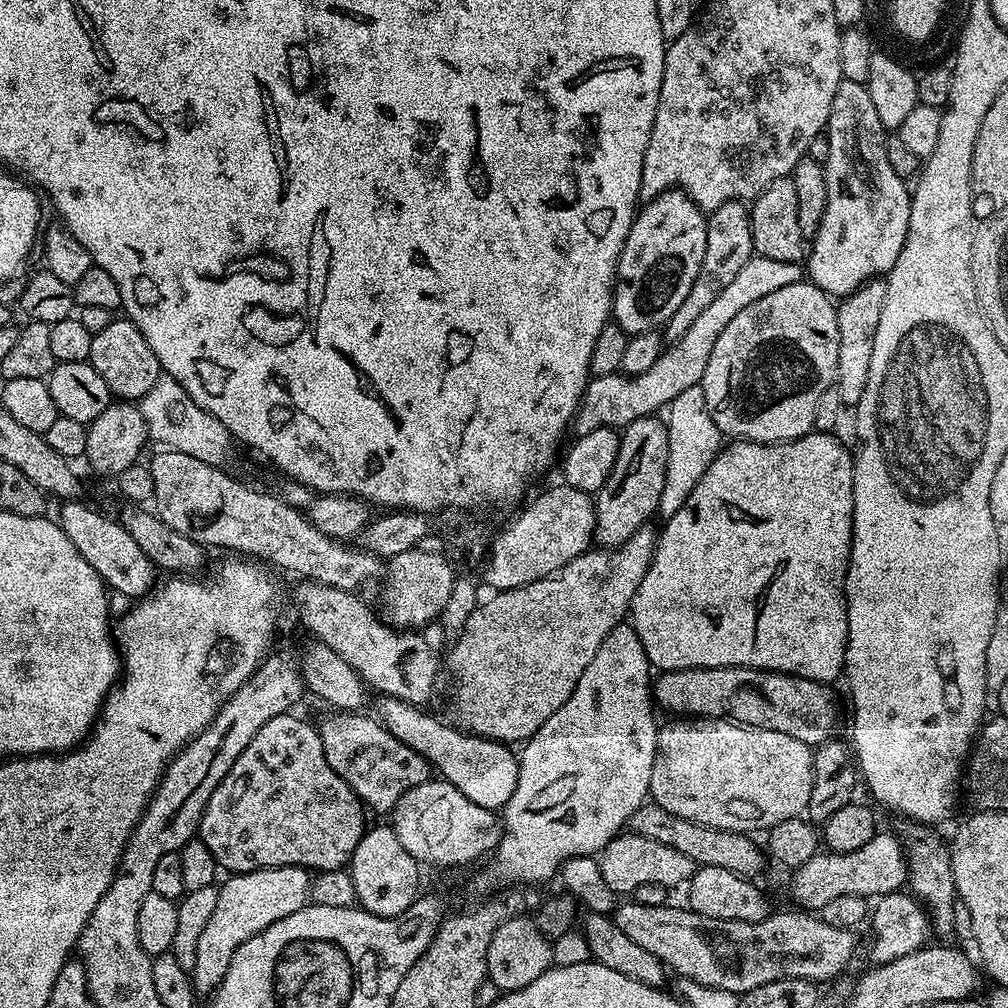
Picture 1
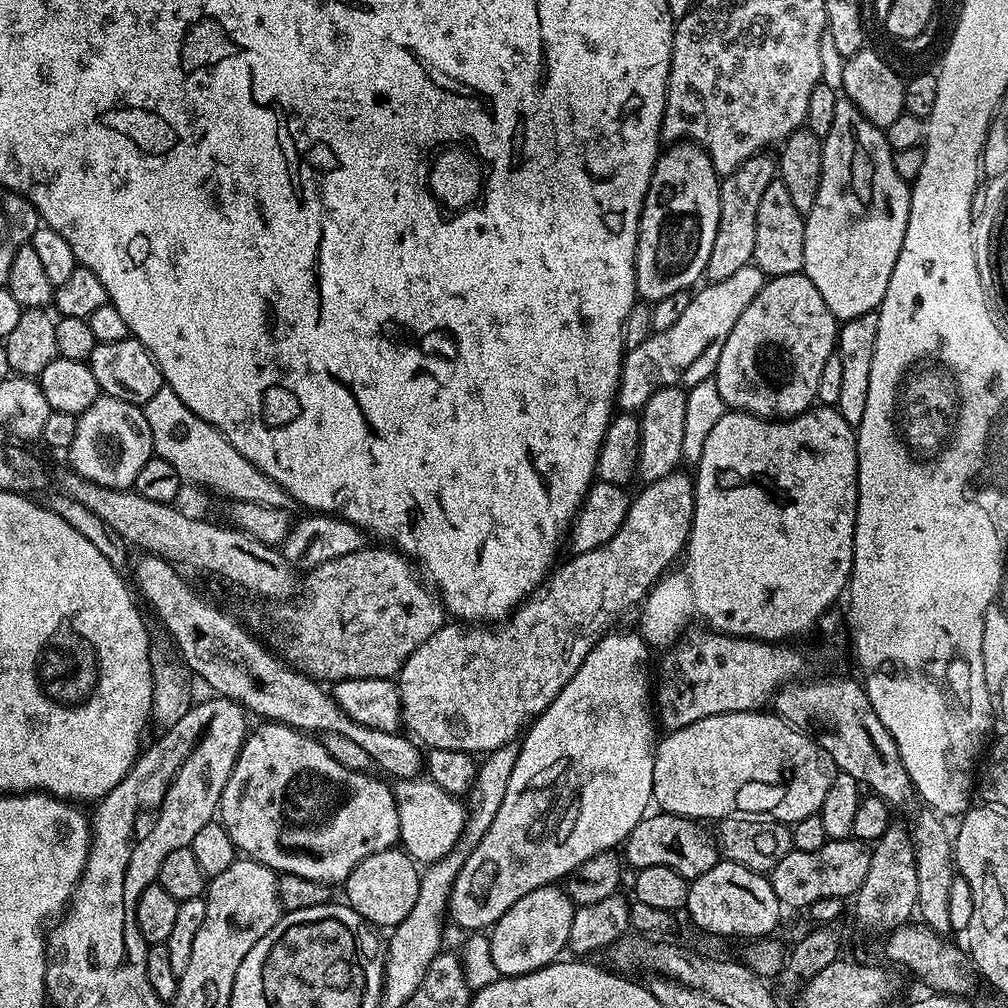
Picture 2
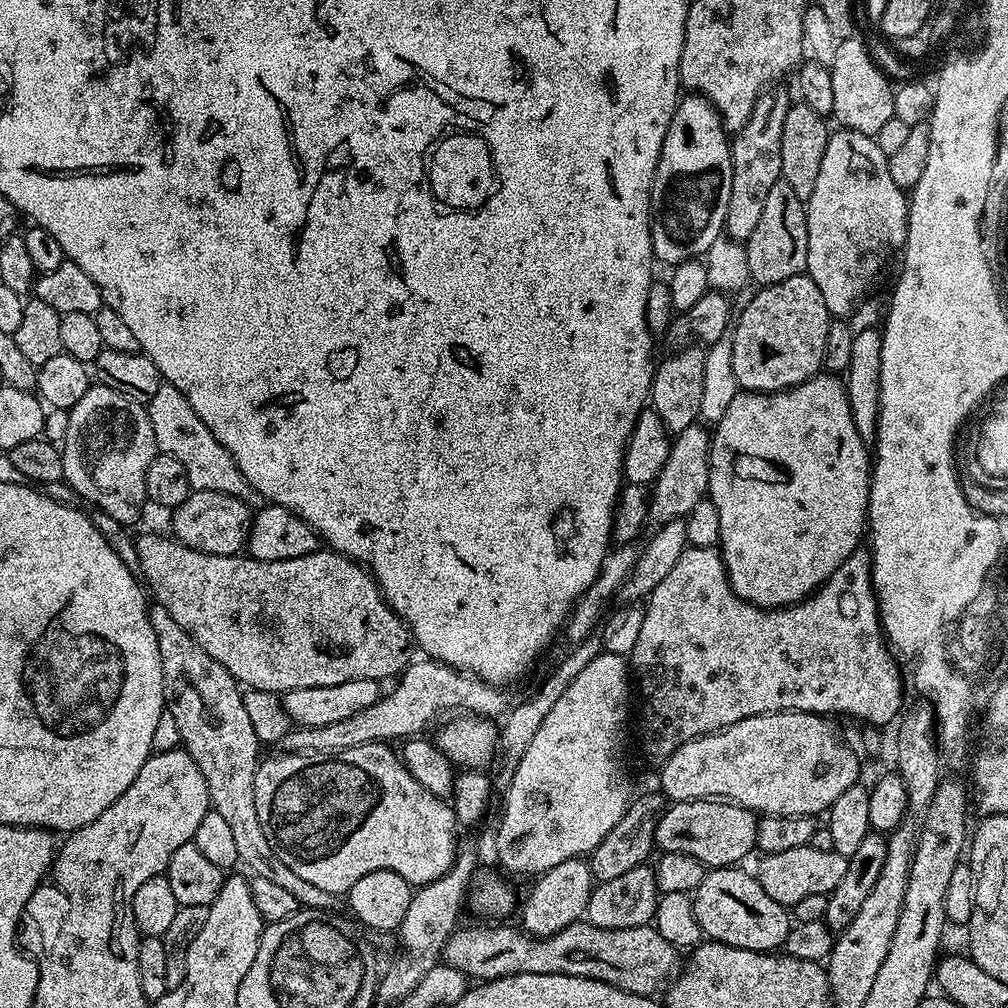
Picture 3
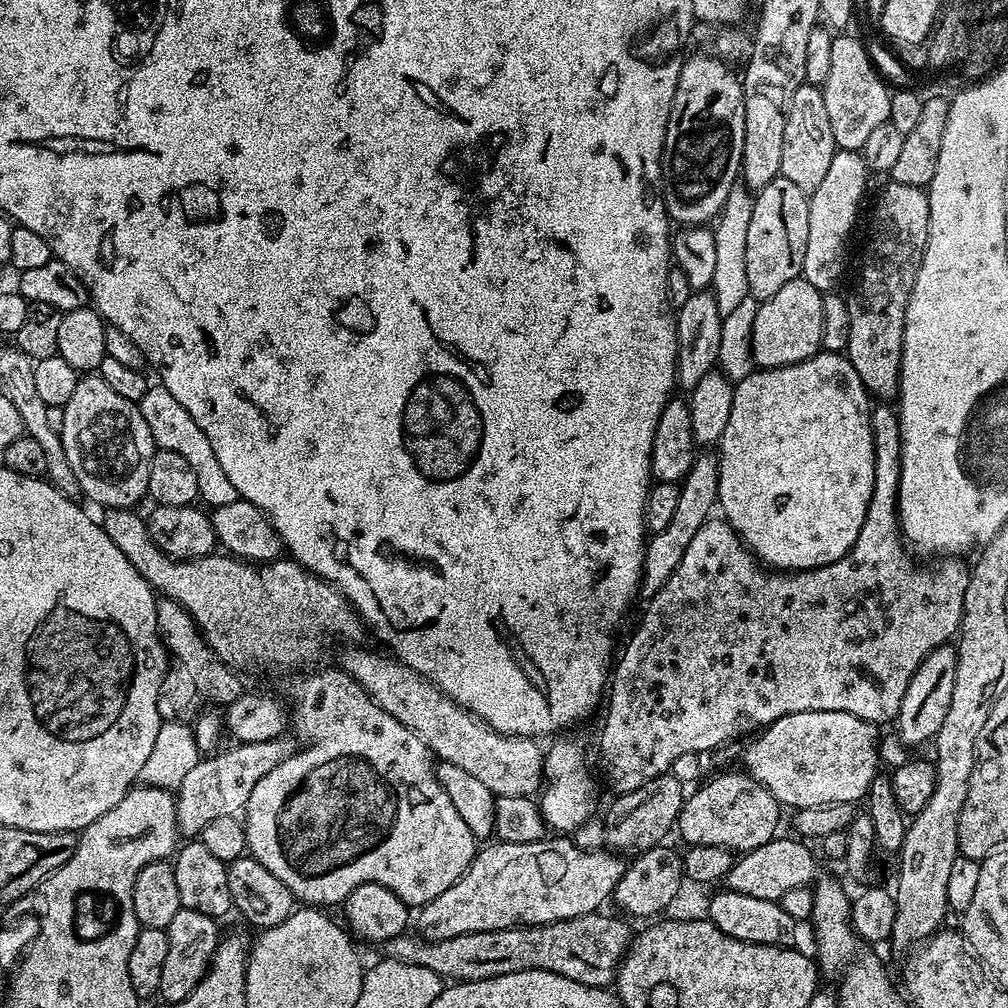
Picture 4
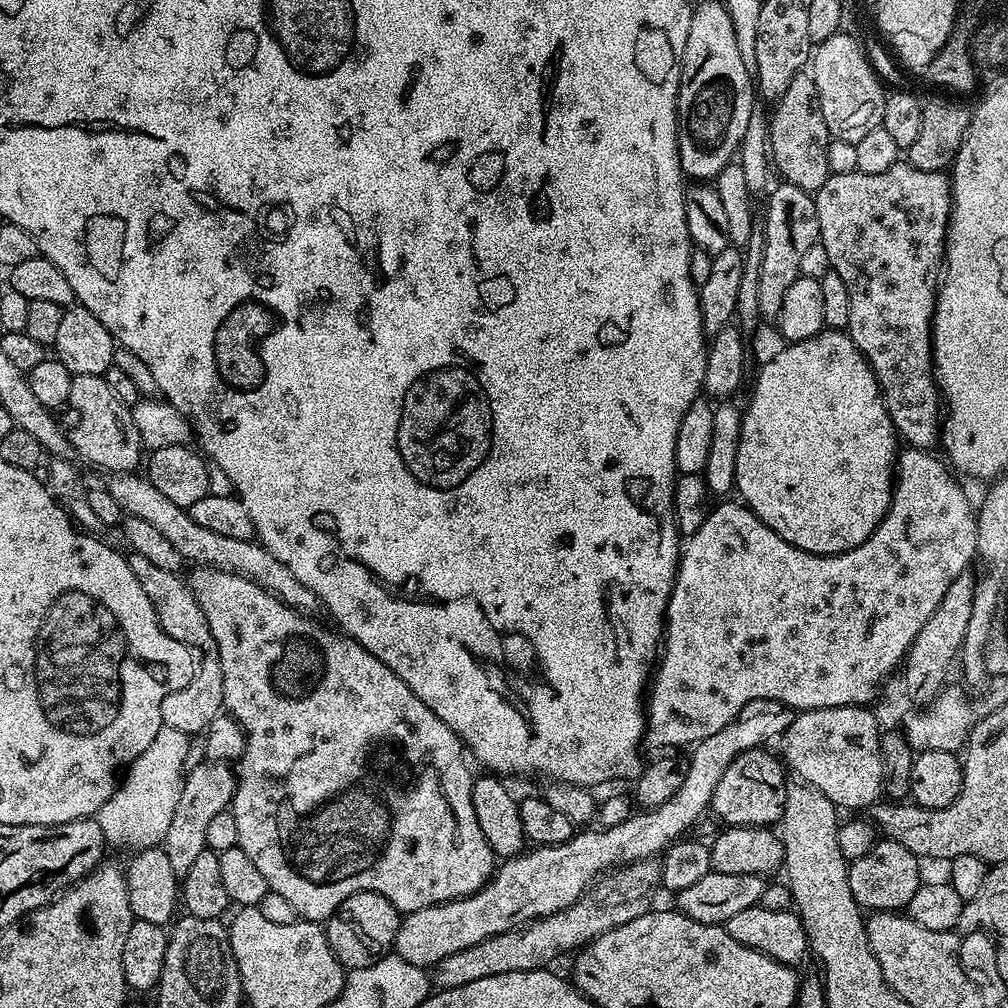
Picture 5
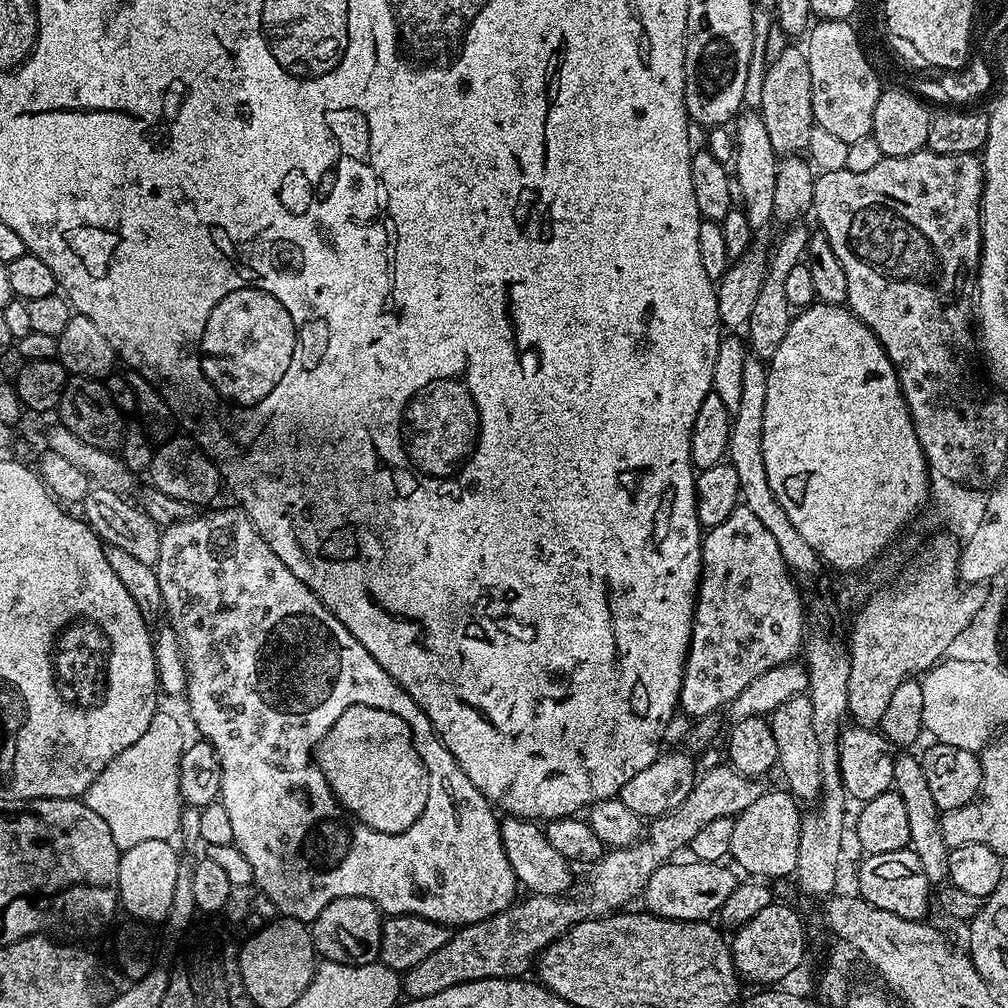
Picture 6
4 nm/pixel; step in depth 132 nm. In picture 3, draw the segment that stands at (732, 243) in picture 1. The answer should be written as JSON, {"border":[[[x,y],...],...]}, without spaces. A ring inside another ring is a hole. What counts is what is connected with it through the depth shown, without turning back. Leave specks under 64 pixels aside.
{"border":[[[773,87],[757,96],[752,104],[750,118],[731,137],[732,153],[732,185],[730,186],[730,202],[726,205],[724,232],[734,241],[747,242],[750,234],[758,227],[762,209],[766,202],[766,194],[770,194],[770,186],[782,177],[782,126],[786,126],[786,114],[790,107],[790,99],[782,89]]]}

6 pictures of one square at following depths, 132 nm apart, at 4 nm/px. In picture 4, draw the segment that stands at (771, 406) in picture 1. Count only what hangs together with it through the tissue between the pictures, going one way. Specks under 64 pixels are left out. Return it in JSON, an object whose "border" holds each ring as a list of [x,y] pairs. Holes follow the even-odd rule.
{"border":[[[806,279],[791,280],[774,294],[774,298],[759,301],[760,309],[754,314],[752,331],[752,363],[757,369],[781,368],[794,362],[802,362],[821,351],[822,292]]]}

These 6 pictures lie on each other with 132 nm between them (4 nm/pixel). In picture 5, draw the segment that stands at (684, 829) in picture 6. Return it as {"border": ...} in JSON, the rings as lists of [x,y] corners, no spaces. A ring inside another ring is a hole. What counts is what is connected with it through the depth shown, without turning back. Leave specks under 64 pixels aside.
{"border":[[[659,859],[635,860],[633,864],[617,867],[599,877],[588,891],[581,894],[579,900],[566,906],[566,910],[543,916],[541,920],[534,920],[512,932],[486,938],[478,942],[478,946],[466,946],[466,950],[458,950],[458,954],[450,954],[450,958],[442,958],[434,969],[435,987],[440,990],[457,988],[466,986],[466,982],[478,982],[478,978],[490,978],[494,974],[532,972],[551,965],[548,963],[555,956],[579,950],[595,936],[606,934],[606,930],[626,926],[626,922],[634,922],[634,918],[653,911],[652,899],[656,896],[656,888],[660,887]]]}

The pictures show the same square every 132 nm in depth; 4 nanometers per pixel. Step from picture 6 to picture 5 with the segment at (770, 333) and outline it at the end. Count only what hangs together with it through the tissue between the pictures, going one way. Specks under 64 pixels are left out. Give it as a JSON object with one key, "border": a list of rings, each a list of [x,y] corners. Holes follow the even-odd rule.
{"border":[[[780,182],[776,189],[769,191],[768,205],[764,208],[765,246],[762,249],[762,266],[758,277],[758,306],[761,317],[779,317],[782,310],[782,298],[786,298],[786,290],[794,286],[794,282],[802,275],[800,268],[808,251],[817,247],[820,239],[818,214],[813,193],[803,192],[798,186]]]}

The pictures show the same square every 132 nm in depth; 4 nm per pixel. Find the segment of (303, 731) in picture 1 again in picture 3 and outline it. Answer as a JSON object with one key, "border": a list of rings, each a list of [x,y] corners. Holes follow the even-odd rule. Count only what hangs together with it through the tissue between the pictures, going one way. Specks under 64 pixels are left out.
{"border":[[[377,742],[354,746],[350,750],[339,752],[336,756],[323,758],[313,758],[308,754],[279,755],[268,761],[265,759],[257,767],[254,778],[254,802],[258,810],[258,822],[262,822],[262,830],[266,834],[266,842],[270,842],[274,854],[278,858],[282,858],[282,862],[286,862],[286,866],[290,866],[290,870],[294,870],[294,874],[298,874],[298,878],[306,878],[306,882],[310,882],[322,890],[330,890],[334,894],[346,894],[354,886],[354,882],[358,882],[358,878],[362,878],[362,874],[370,874],[374,870],[394,870],[394,874],[402,874],[402,878],[406,878],[406,882],[413,886],[434,882],[438,878],[442,878],[442,874],[451,870],[458,851],[456,813],[452,811],[451,803],[447,799],[430,794],[430,790],[426,790],[426,786],[419,784],[408,773],[403,760],[400,759],[399,751],[395,747],[384,742]]]}

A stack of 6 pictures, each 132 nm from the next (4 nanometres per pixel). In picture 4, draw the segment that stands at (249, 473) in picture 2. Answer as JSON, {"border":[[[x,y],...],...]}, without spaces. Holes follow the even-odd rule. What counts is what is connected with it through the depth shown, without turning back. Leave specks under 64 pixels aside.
{"border":[[[149,386],[146,394],[138,403],[142,418],[146,418],[146,426],[150,426],[152,442],[157,449],[182,454],[182,458],[186,458],[186,462],[190,462],[194,474],[198,474],[198,486],[202,490],[202,500],[205,500],[203,503],[209,509],[226,506],[227,503],[240,499],[238,490],[234,490],[230,478],[226,478],[226,473],[218,463],[218,457],[214,455],[214,449],[210,447],[210,438],[206,438],[206,434],[202,434],[198,422],[194,422],[194,418],[190,418],[190,414],[182,406],[182,402],[178,402],[178,398],[174,398],[174,394],[170,394],[170,390],[166,390],[163,386]]]}

